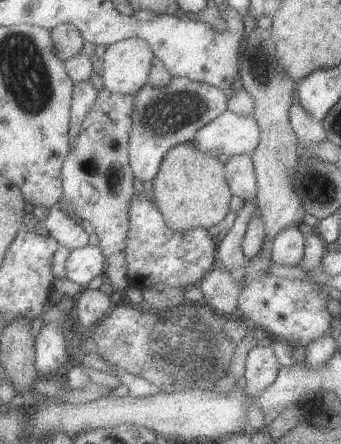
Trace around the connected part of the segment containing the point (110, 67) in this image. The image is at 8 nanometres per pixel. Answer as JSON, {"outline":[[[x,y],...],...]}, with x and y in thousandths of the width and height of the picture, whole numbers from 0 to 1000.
{"outline":[[[402,81],[317,104],[305,124],[296,180],[305,196],[334,209],[399,214],[440,185],[443,153],[452,151],[457,122],[443,99]]]}

